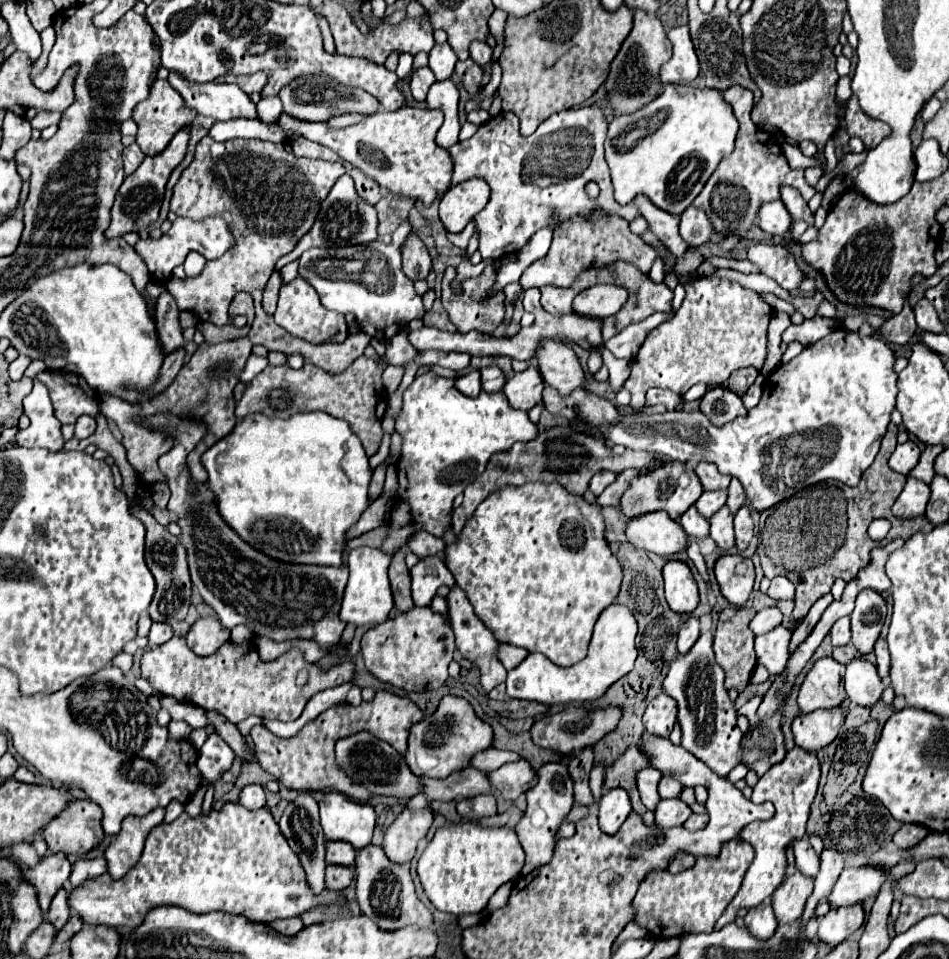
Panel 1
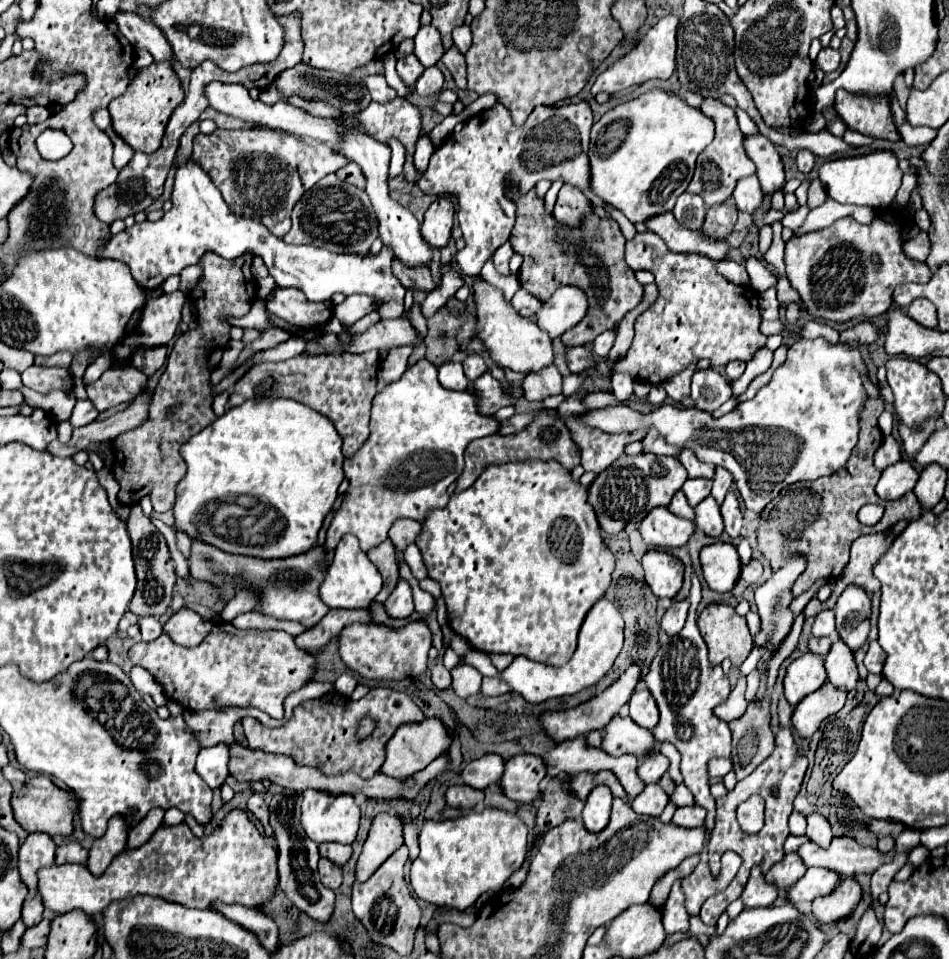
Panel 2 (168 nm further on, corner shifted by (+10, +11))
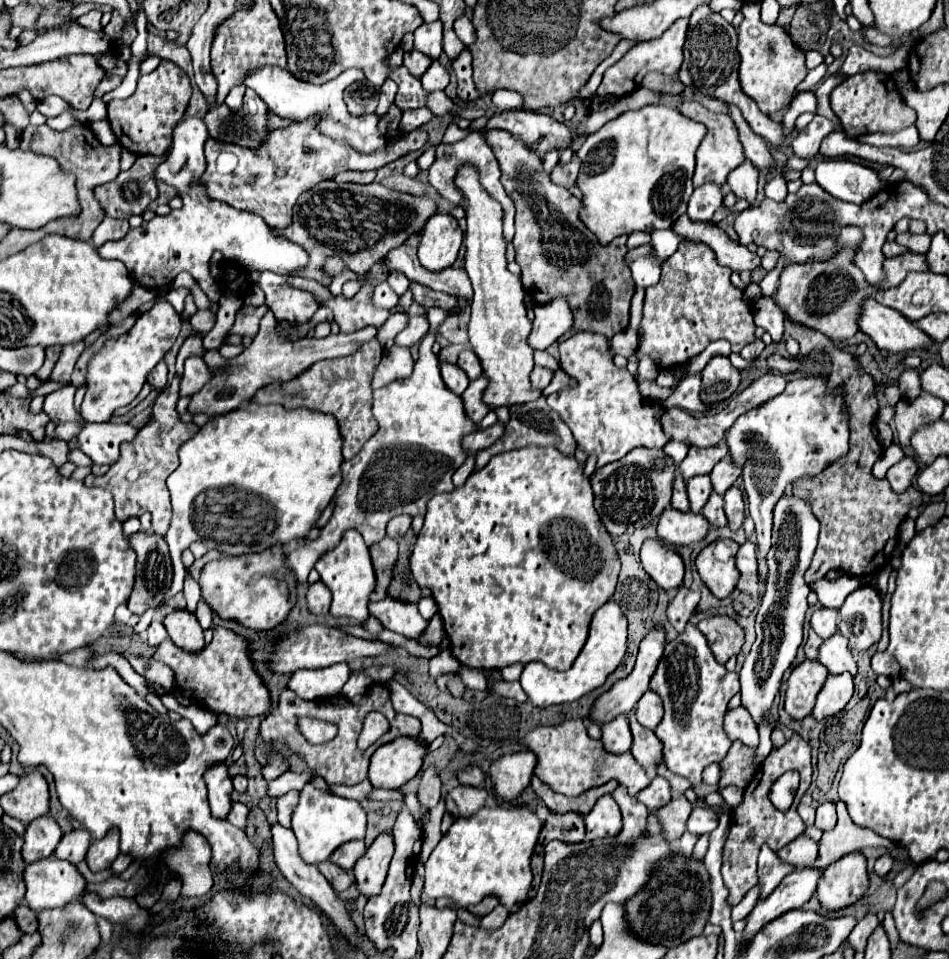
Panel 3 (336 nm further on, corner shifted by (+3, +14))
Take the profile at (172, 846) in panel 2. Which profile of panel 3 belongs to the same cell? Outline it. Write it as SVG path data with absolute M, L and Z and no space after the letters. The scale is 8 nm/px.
M41 859L25 865L23 881L27 887L27 907L35 911L79 901L85 891L85 879L77 867L59 859Z

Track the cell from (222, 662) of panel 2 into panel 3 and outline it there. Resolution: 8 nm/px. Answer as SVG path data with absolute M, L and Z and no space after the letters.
M217 627L213 631L211 643L201 649L199 653L189 653L179 647L175 647L169 639L163 641L163 645L157 647L157 653L153 655L157 661L163 661L169 665L175 673L175 683L177 689L193 689L193 699L195 703L207 705L215 713L225 713L229 717L253 717L253 715L263 715L269 707L269 691L261 683L259 675L253 669L253 663L249 659L247 651L247 641L235 635L233 631L227 631L223 627Z

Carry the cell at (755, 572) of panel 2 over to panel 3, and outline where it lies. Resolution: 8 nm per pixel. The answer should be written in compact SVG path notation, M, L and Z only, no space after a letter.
M745 541L737 555L735 555L735 563L737 563L737 569L741 573L757 573L757 559L755 559L755 545L751 541Z

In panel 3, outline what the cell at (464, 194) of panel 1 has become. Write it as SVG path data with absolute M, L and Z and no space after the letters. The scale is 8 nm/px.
M435 215L427 221L421 243L419 243L419 261L427 271L439 273L451 267L459 255L463 241L463 231L459 229L455 217Z

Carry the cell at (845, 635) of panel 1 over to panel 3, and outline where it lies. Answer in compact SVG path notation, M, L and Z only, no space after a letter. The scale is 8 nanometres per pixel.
M817 609L811 615L811 627L821 639L829 639L831 635L837 633L837 609Z

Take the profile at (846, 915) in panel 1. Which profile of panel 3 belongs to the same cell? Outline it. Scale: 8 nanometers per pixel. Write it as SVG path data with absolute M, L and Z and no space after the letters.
M849 853L827 865L817 883L817 897L829 911L853 905L869 887L863 853Z

